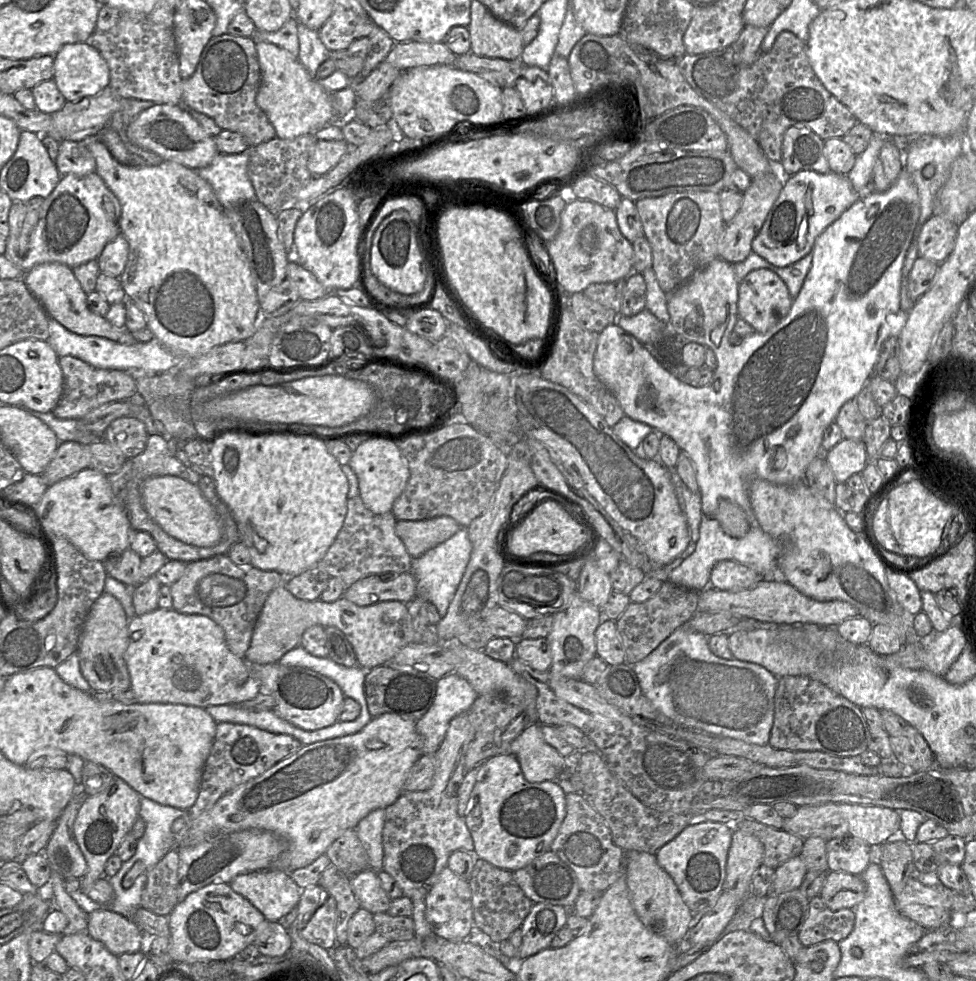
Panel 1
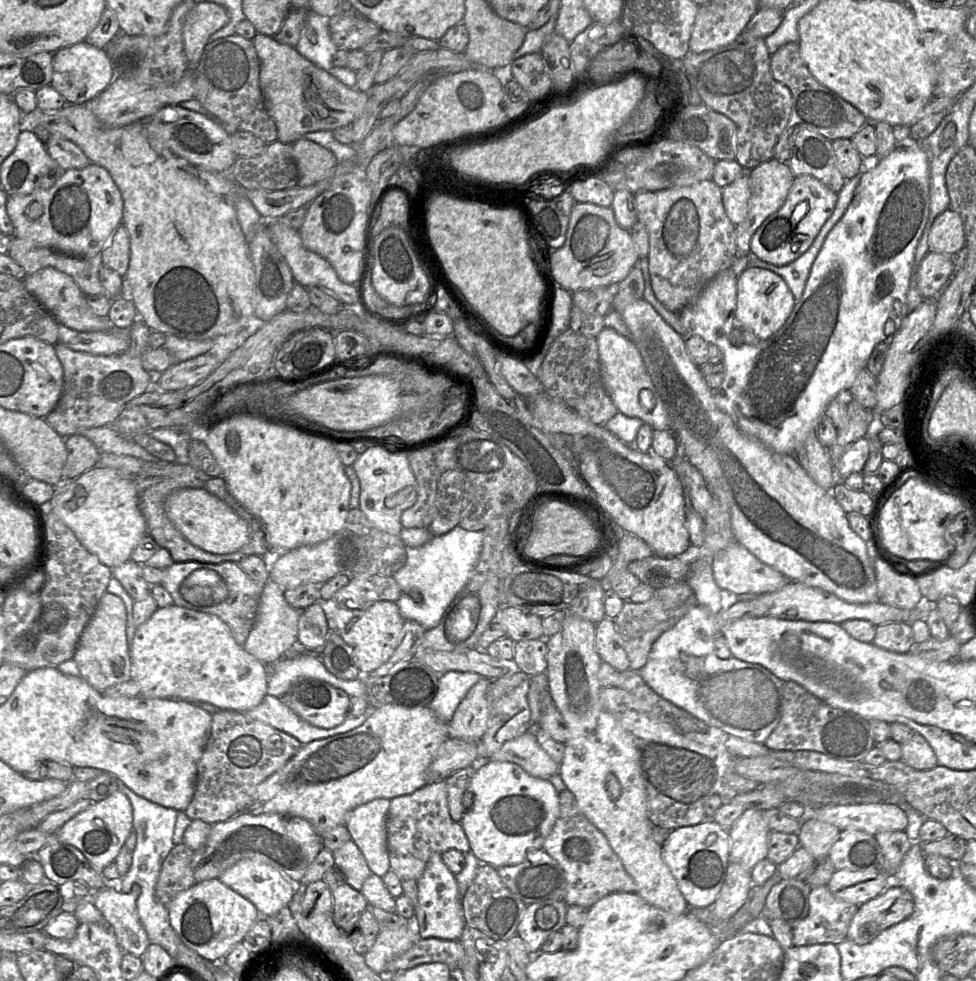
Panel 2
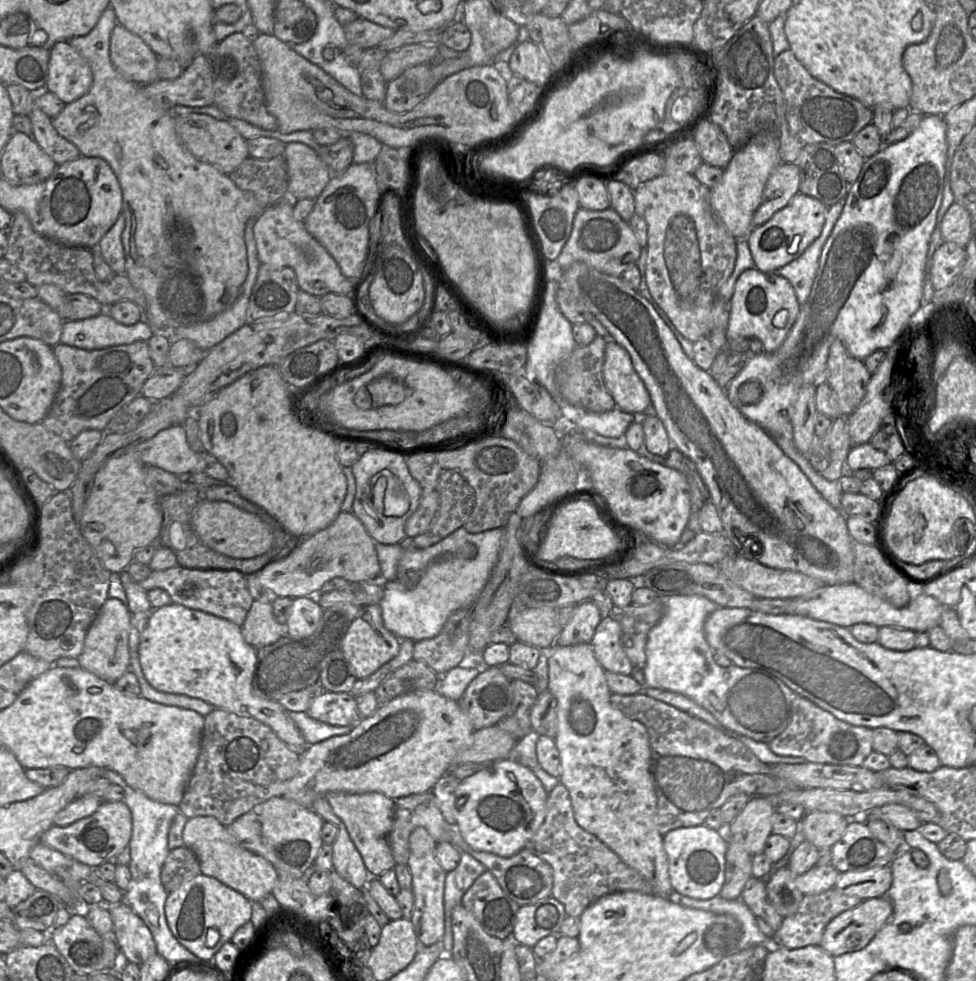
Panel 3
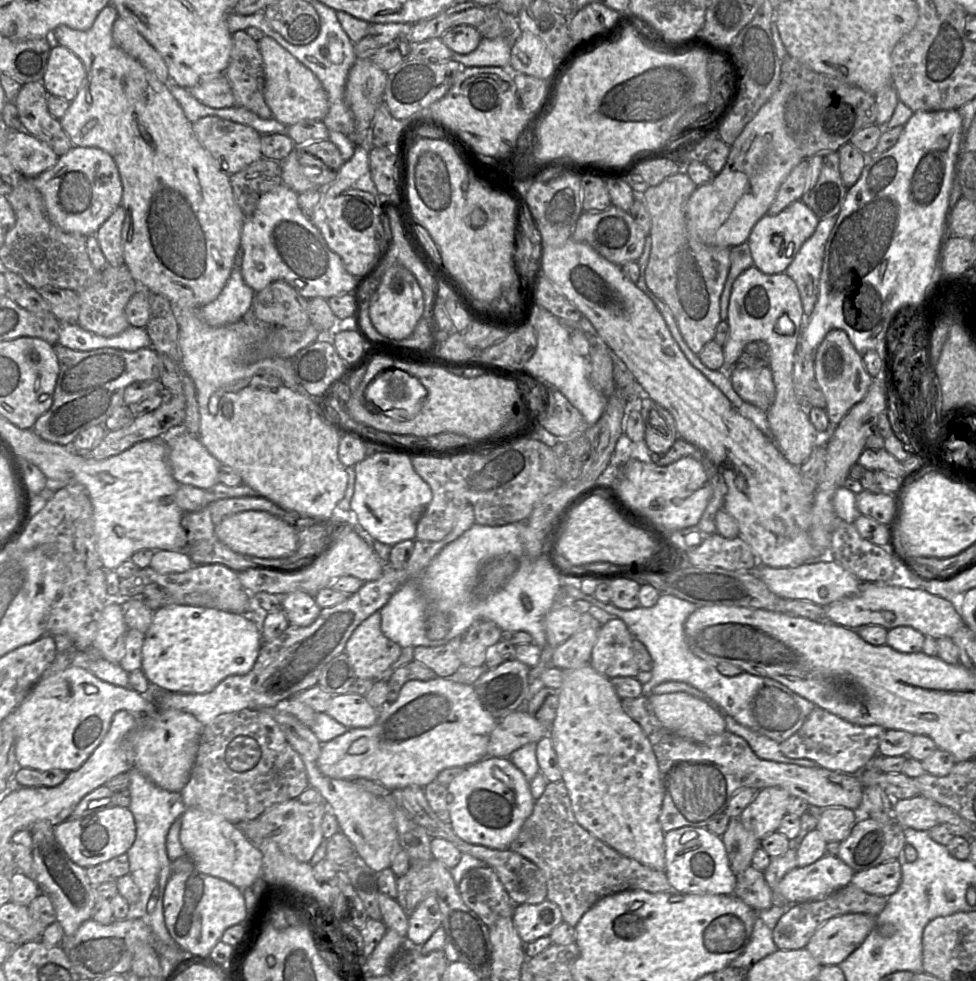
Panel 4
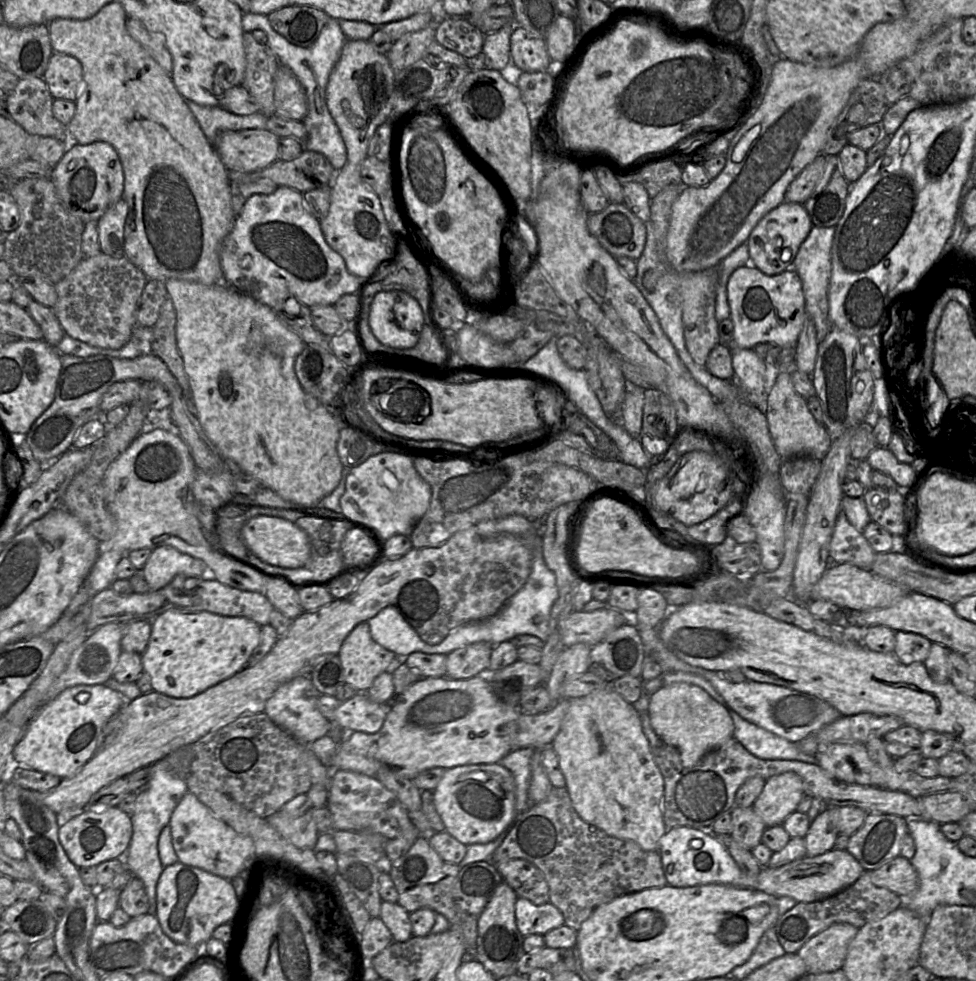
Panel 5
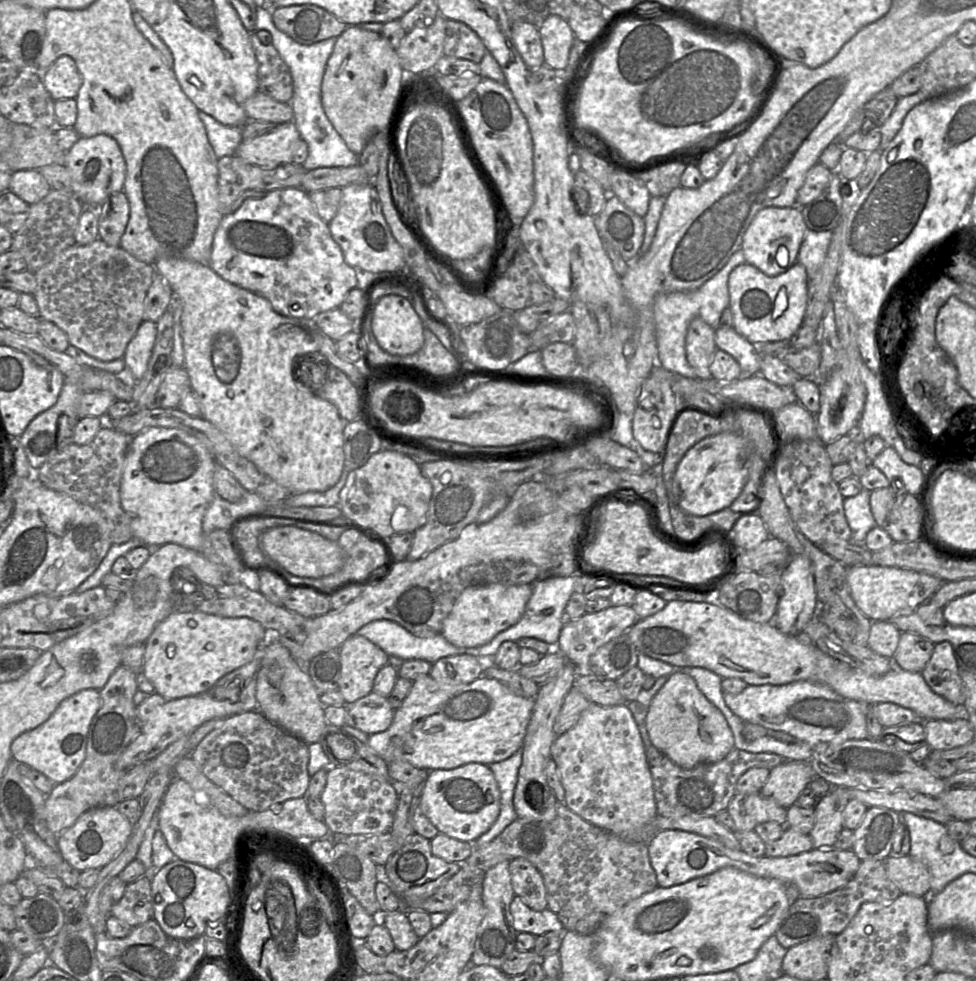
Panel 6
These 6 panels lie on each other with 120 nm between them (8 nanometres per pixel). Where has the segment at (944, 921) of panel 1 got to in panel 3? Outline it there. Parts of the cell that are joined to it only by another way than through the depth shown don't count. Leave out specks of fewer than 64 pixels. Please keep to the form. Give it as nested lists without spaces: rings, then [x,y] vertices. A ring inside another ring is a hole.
[[[886,897],[862,901],[829,922],[819,946],[833,957],[859,951],[869,944],[892,913],[893,905]]]

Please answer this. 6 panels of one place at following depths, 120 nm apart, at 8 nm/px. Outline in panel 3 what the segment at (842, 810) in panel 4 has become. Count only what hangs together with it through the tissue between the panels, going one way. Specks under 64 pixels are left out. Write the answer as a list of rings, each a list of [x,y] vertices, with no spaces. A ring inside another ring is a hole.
[[[807,812],[801,821],[805,840],[819,850],[832,847],[844,834],[849,819],[836,812]]]

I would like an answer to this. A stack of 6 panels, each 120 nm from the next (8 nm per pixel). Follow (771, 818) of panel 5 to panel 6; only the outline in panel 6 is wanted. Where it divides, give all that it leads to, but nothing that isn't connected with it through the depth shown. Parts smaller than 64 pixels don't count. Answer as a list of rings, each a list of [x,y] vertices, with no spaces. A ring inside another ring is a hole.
[[[784,761],[770,771],[760,793],[788,809],[815,776],[810,761]]]

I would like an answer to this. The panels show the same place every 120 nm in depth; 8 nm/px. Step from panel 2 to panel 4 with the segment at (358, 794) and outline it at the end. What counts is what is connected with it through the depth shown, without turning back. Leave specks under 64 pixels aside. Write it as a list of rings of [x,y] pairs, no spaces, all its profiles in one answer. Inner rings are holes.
[[[436,677],[429,681],[406,682],[398,698],[379,710],[376,723],[369,728],[349,729],[343,735],[324,743],[317,761],[320,772],[333,779],[356,781],[366,779],[390,791],[409,786],[424,788],[447,768],[468,767],[487,757],[490,736],[498,723],[481,705],[472,685]]]

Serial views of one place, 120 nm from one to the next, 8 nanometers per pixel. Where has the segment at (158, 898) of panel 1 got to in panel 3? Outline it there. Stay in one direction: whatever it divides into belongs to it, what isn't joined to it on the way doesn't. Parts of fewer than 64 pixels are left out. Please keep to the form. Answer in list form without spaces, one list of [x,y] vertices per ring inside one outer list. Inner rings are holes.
[[[186,846],[169,851],[161,870],[161,882],[169,894],[182,883],[200,874],[200,865],[196,855]]]

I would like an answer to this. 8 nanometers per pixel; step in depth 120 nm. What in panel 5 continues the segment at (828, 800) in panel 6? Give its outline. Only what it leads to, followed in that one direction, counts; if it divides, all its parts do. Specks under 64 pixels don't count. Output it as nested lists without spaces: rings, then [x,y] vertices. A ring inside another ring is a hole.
[[[828,807],[810,824],[804,837],[806,856],[814,857],[834,850],[837,835],[838,831],[834,824],[834,808]]]

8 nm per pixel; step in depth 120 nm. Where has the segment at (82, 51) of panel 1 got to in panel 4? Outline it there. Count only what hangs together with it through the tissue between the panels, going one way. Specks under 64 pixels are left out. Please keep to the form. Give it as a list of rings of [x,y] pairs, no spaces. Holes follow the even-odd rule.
[[[53,44],[42,79],[48,95],[71,102],[82,87],[85,77],[82,61],[66,47]]]

